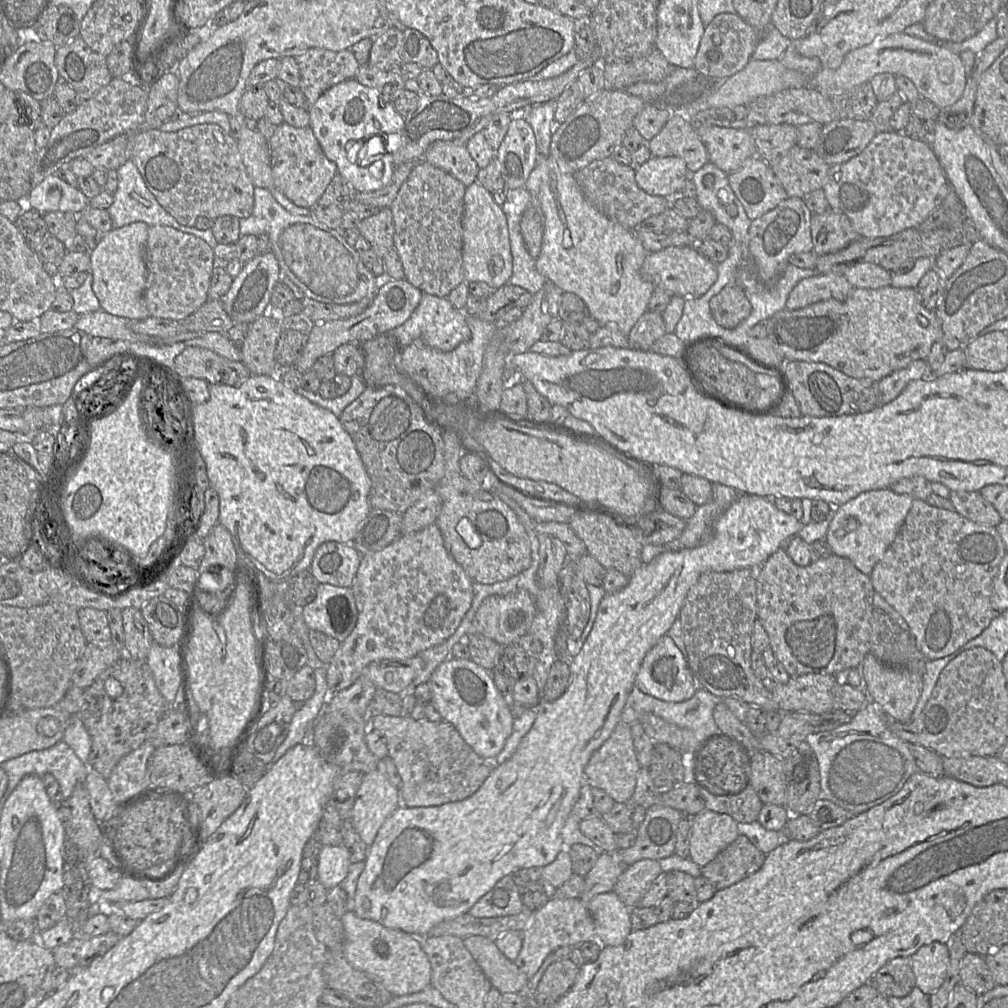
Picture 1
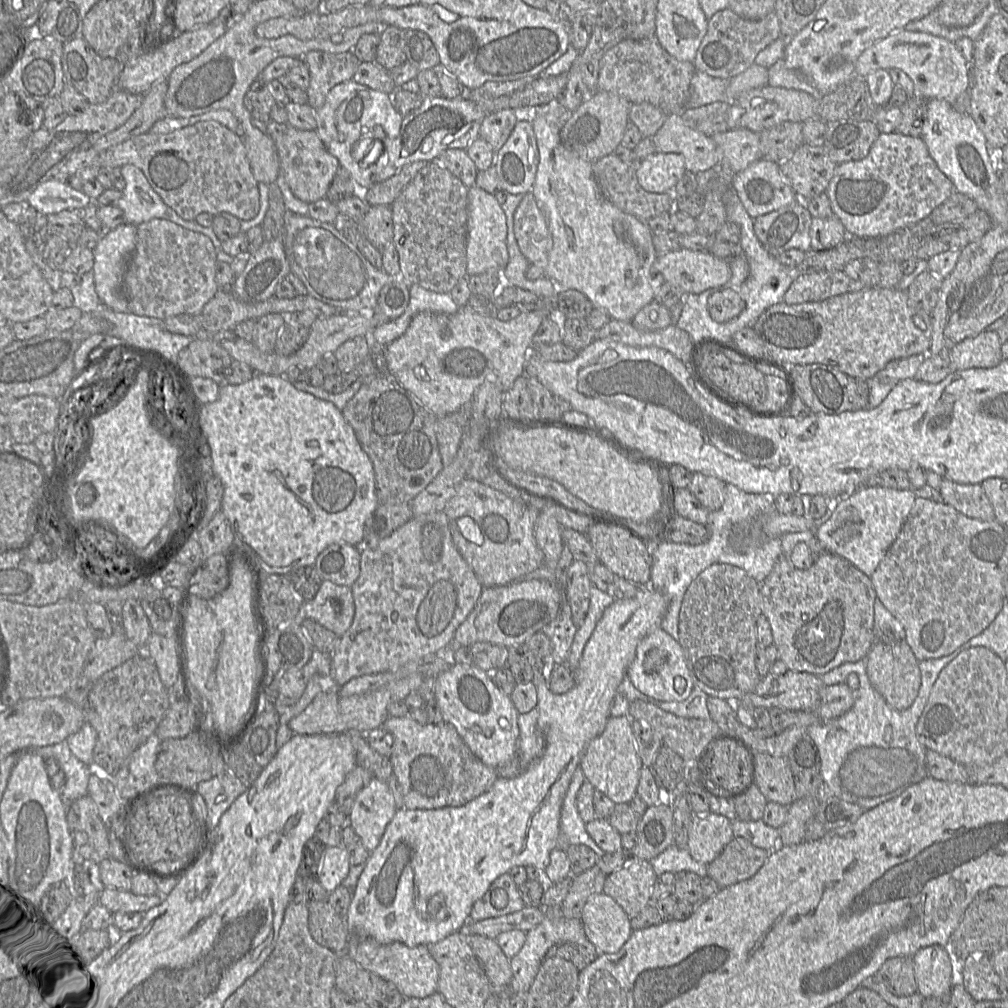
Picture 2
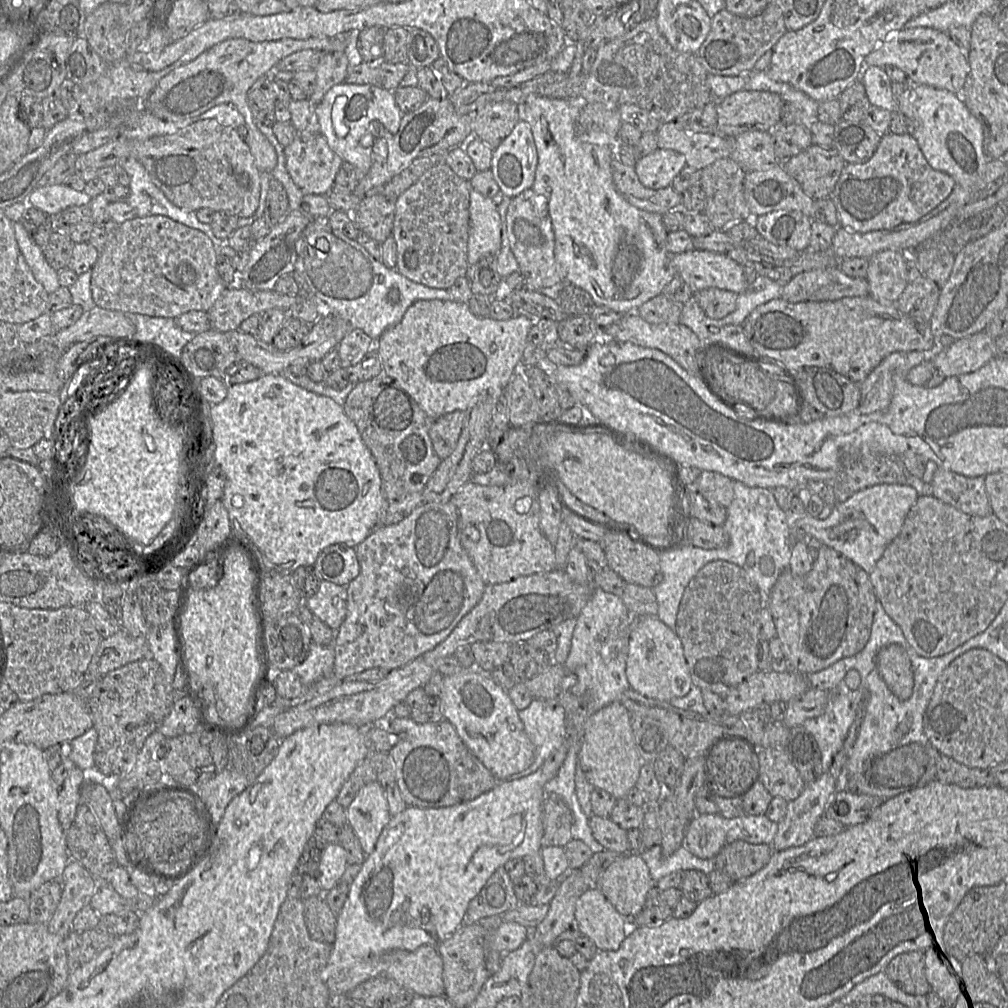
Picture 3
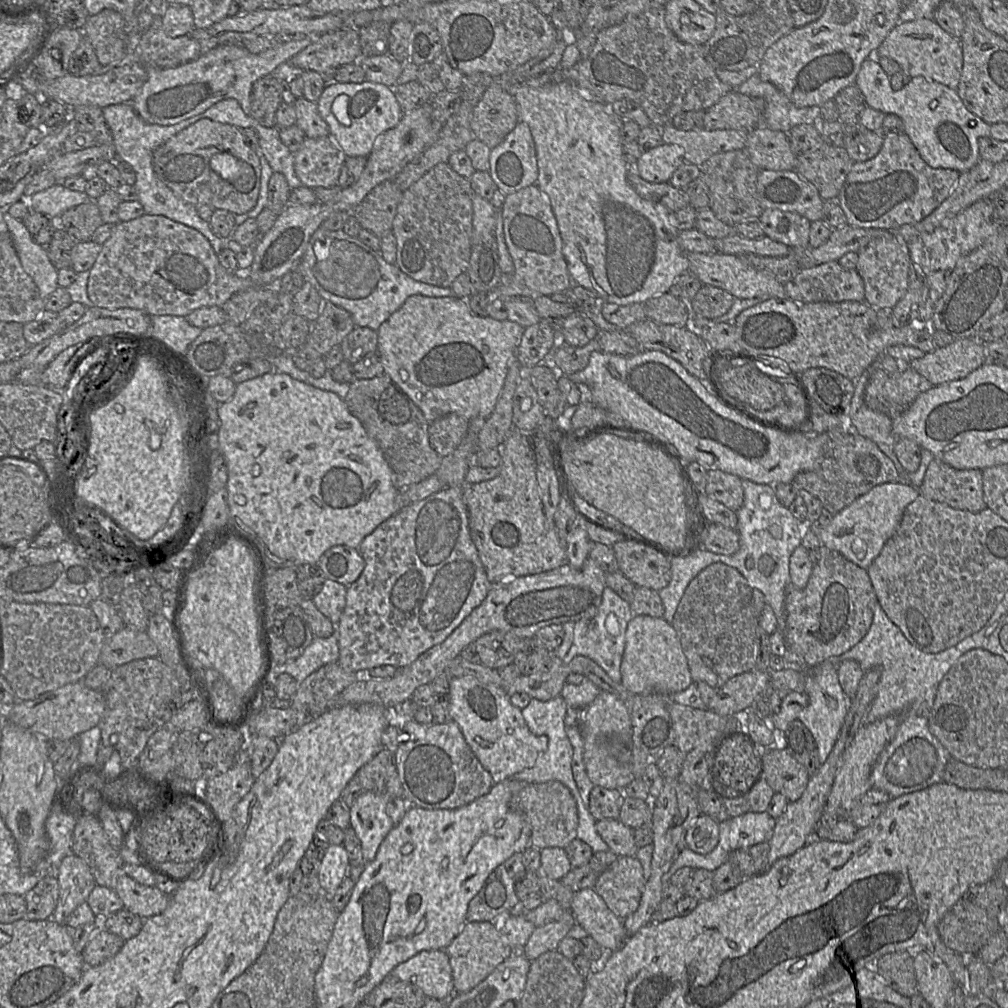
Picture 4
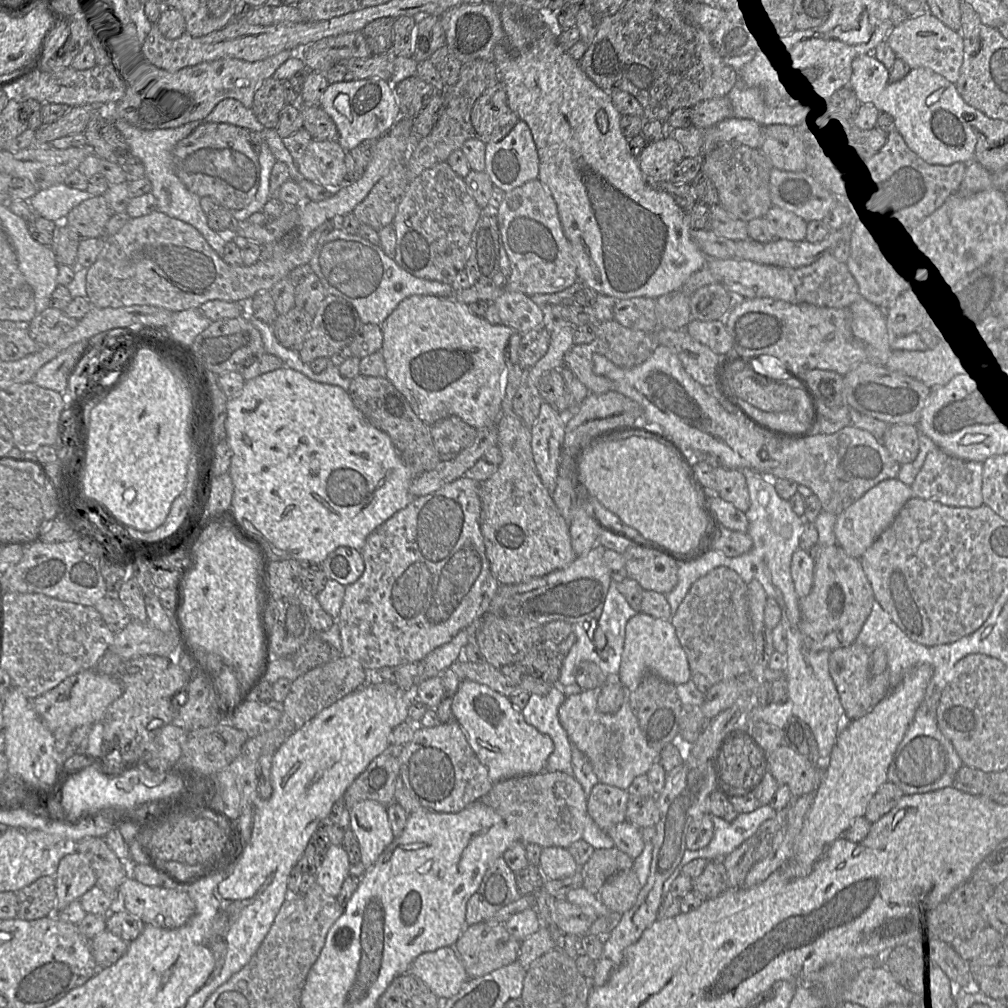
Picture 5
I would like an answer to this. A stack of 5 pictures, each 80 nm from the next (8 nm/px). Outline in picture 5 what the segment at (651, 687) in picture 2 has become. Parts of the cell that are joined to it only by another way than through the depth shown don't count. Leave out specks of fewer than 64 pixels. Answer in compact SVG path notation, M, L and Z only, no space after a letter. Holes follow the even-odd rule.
M639 612L628 620L625 627L625 641L617 680L630 692L638 687L648 673L656 674L674 685L688 682L692 675L686 653L671 622Z

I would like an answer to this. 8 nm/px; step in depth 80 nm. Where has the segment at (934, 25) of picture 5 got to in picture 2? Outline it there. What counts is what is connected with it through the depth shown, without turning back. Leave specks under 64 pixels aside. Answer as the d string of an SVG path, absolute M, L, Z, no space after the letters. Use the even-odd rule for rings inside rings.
M900 29L876 41L858 57L855 76L866 77L877 69L898 68L912 80L916 95L926 99L943 99L954 103L969 86L969 63L956 45L925 32Z

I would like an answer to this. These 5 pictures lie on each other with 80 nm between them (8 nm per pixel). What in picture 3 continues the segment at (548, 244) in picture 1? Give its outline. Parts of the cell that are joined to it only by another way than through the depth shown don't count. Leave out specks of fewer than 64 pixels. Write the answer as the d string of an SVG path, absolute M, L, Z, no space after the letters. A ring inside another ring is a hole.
M530 95L522 104L518 105L520 120L527 122L535 141L538 164L535 180L531 187L545 202L555 237L554 255L563 283L573 284L590 294L596 306L606 306L622 315L635 312L642 304L662 293L664 287L676 276L671 266L671 255L666 250L668 231L665 229L662 215L648 212L631 205L617 190L612 177L612 161L614 159L614 145L597 145L581 141L576 135L576 121L581 113L582 103L579 100L557 99L538 95Z

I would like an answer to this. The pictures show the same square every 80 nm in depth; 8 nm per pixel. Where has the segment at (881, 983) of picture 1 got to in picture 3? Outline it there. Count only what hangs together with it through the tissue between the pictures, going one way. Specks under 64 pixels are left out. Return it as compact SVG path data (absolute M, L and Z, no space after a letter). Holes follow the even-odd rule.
M905 952L894 957L883 969L891 981L904 992L926 996L930 992L924 975L923 952Z

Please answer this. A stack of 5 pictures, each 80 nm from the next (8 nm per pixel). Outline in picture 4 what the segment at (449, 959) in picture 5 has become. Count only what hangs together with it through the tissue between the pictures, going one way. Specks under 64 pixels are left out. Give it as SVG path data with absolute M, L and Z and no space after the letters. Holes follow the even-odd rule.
M445 950L421 951L390 973L418 986L428 998L449 1001L455 994L452 968Z

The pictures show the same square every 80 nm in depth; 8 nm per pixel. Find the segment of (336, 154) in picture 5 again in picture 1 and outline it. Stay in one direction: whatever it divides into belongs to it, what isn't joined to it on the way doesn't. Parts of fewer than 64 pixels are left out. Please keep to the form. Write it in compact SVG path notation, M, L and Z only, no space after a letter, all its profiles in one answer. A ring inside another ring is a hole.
M283 122L268 140L268 146L273 187L279 189L295 205L310 210L337 174L336 164L326 157L310 126L296 128Z

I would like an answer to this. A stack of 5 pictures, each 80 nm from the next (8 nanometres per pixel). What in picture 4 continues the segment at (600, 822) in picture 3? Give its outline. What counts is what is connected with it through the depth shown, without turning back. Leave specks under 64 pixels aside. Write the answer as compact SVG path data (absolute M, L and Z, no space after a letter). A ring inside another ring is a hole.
M605 819L596 821L596 830L609 850L617 856L635 856L638 847L634 840L634 829L624 825L619 819Z

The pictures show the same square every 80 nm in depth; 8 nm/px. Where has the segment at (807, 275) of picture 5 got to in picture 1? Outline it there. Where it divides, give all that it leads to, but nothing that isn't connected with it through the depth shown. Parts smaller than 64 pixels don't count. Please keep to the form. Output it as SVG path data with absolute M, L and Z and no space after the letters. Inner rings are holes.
M818 274L804 278L790 292L786 308L798 310L829 299L844 301L853 288L843 274Z

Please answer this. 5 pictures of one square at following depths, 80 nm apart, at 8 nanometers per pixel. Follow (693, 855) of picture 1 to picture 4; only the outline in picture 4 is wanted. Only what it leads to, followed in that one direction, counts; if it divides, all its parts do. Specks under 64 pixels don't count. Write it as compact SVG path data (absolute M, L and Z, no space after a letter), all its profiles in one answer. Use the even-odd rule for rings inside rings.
M701 813L686 833L686 847L698 854L710 853L719 841L718 823L712 817Z

